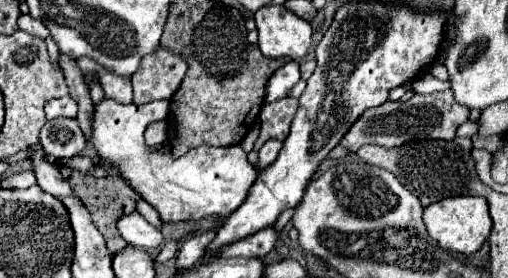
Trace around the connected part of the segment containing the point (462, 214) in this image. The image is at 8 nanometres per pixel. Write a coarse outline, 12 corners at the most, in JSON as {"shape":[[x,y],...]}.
{"shape":[[450,196],[424,208],[428,234],[448,252],[488,240],[486,198]]}

